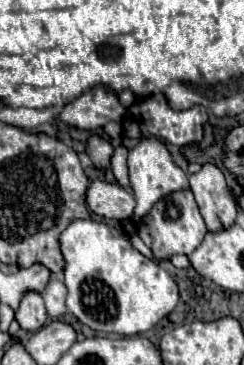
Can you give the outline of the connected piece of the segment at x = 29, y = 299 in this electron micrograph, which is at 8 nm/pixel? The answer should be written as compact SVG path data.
M26 292L16 310L18 324L28 332L38 332L46 322L46 308L40 292Z

